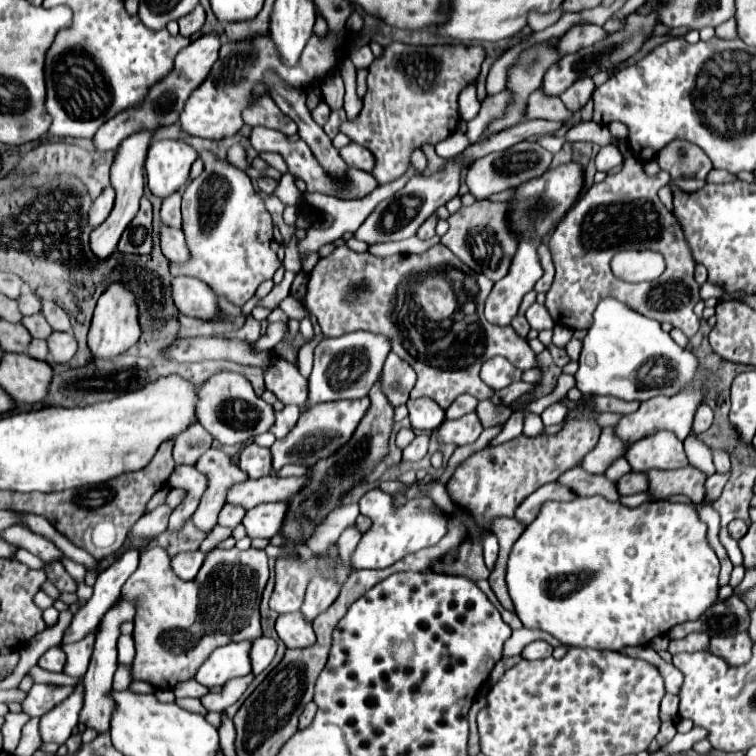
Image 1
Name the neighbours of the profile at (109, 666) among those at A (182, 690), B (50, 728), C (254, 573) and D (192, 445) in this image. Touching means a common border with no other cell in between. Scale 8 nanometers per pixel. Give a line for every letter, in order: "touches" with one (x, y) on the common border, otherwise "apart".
A: apart
B: touches (82, 701)
C: touches (135, 609)
D: apart

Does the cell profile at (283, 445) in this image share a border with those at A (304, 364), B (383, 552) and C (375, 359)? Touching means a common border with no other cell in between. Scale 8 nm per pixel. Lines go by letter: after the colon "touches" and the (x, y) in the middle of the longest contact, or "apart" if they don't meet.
A: apart
B: apart
C: touches (334, 400)

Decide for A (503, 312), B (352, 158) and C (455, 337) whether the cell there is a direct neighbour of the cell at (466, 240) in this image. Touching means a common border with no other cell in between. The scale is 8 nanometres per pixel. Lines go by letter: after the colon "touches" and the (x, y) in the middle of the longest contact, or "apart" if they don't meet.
A: touches (510, 263)
B: apart
C: touches (466, 264)

